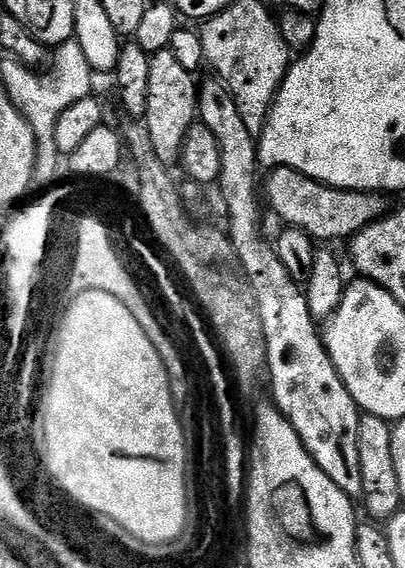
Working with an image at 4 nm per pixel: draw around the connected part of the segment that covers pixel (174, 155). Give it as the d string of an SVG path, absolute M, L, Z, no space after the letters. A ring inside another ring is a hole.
M173 49L154 51L151 55L151 89L147 97L147 109L143 116L145 128L151 133L151 145L155 145L155 153L159 153L159 161L166 165L176 164L181 157L181 146L187 133L193 127L197 114L197 89L198 80L193 80L193 75L181 64L179 56Z

